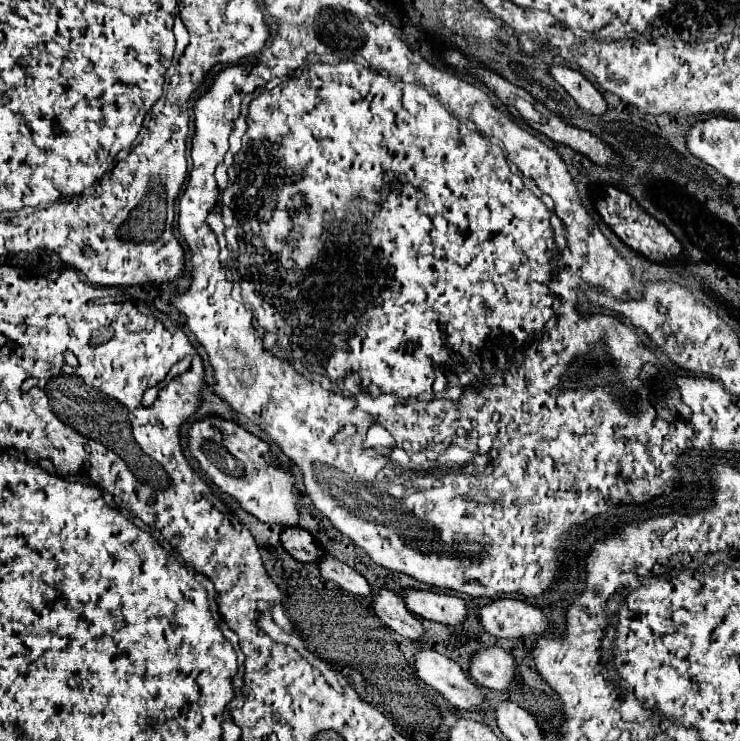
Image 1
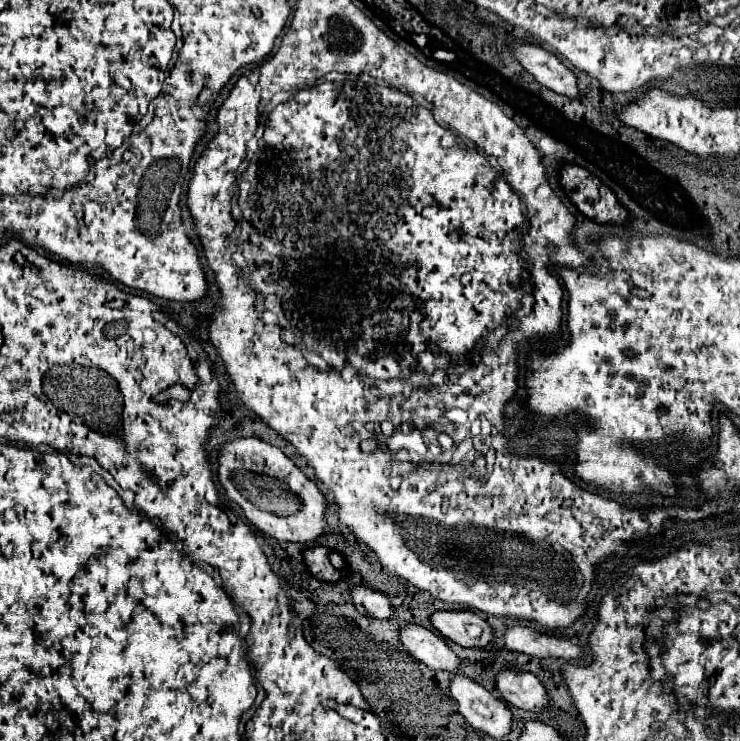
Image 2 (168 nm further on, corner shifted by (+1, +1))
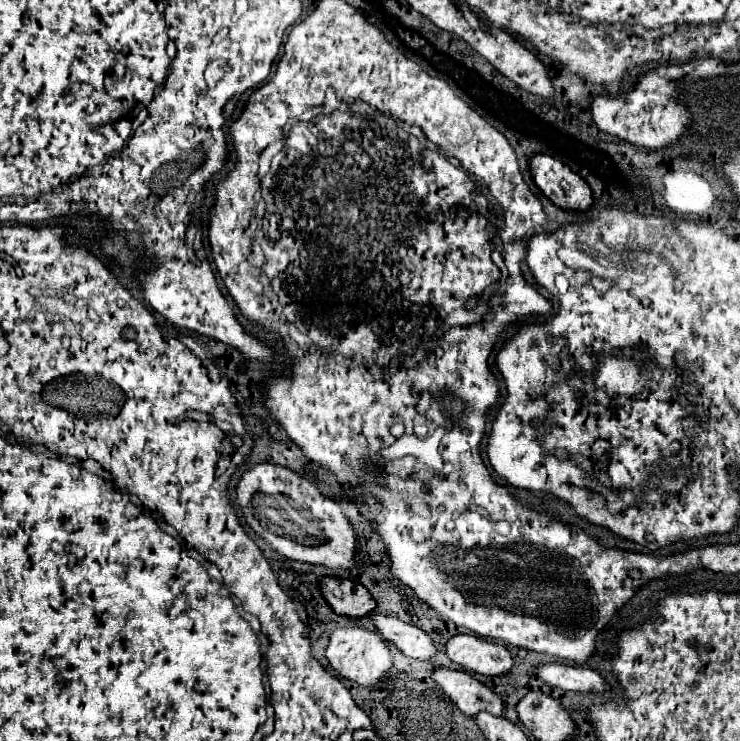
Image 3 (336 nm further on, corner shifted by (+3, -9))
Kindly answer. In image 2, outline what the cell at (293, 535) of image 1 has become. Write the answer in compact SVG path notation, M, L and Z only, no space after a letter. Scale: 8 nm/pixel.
M312 546L312 548L304 548L302 550L302 558L304 564L308 566L310 574L318 580L326 580L326 582L336 582L342 576L350 574L350 568L342 568L338 570L332 562L330 562L330 550L326 546Z

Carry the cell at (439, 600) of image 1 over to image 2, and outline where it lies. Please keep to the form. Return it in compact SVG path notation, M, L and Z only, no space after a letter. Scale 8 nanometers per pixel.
M436 610L430 614L430 622L444 638L464 648L492 642L492 628L472 610Z

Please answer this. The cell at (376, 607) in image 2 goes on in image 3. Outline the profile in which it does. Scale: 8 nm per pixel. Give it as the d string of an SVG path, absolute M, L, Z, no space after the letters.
M370 614L372 622L376 624L376 628L380 630L382 638L390 644L394 644L396 648L400 648L408 658L420 660L420 662L432 662L436 656L436 646L432 642L432 638L422 632L420 628L406 624L398 618L392 616L382 616L382 614Z

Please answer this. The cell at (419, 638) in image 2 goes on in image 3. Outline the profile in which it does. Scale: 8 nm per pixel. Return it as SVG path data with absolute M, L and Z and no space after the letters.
M440 668L432 674L432 680L444 688L444 692L454 704L458 704L464 716L474 718L480 712L504 716L504 700L482 682L478 682L470 672Z

